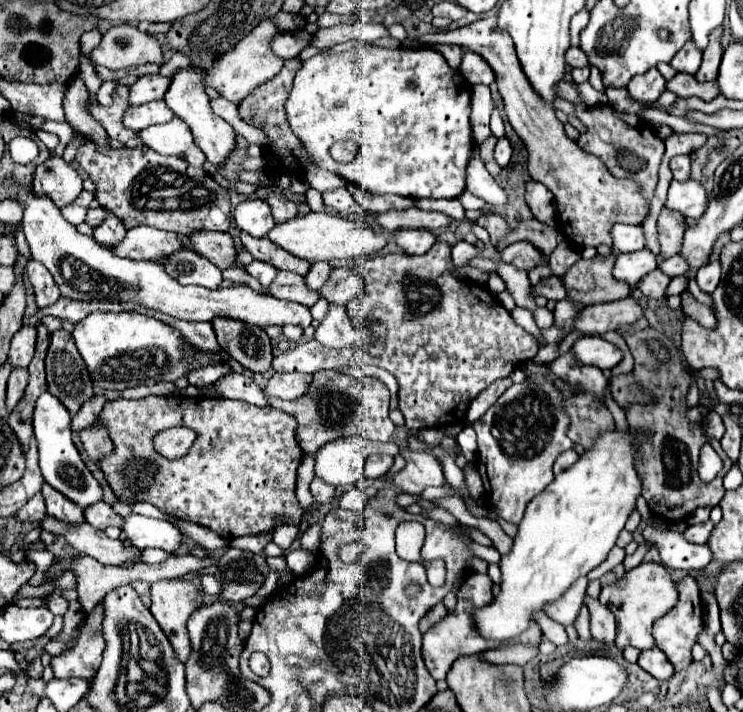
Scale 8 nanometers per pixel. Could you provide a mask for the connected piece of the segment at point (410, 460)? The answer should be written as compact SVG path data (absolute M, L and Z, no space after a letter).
M396 428L396 444L400 454L406 458L406 466L396 474L386 474L384 478L394 482L400 492L406 494L422 494L428 486L444 486L444 474L438 460L424 452L410 452L408 450L410 434L404 428Z

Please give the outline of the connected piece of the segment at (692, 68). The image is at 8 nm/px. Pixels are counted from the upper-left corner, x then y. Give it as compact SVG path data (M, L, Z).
M688 42L678 54L676 58L670 62L670 66L676 70L676 72L686 72L686 74L694 74L698 70L702 62L702 52L698 52L698 48Z

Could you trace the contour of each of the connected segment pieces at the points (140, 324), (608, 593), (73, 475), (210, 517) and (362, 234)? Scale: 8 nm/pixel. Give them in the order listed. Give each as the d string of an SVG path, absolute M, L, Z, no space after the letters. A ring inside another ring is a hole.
M138 312L90 314L74 326L72 336L98 390L124 390L142 384L152 386L158 382L174 382L184 376L188 368L216 364L222 358L212 352L204 352L204 356L198 358L186 356L180 350L182 336L176 328Z
M644 562L640 566L636 566L634 570L626 572L620 580L616 580L610 586L604 586L600 592L600 602L614 612L616 616L616 630L618 634L632 634L634 638L616 638L616 646L618 650L624 650L628 646L634 648L652 648L654 638L650 634L654 620L662 618L678 600L678 592L674 588L674 582L670 578L670 572L662 566L662 564L654 564L654 562Z
M46 391L36 401L33 413L33 432L38 440L40 450L40 470L44 480L62 492L66 498L76 502L82 510L98 500L102 500L102 488L96 482L96 478L90 474L90 470L84 466L74 442L72 442L72 430L70 430L70 412L66 406L58 402L58 398Z
M148 396L140 400L112 400L104 404L104 410L98 418L108 430L116 446L112 456L102 460L104 476L122 500L144 500L160 508L162 512L182 516L186 520L208 526L218 536L236 538L268 532L274 526L276 514L286 514L286 522L300 524L302 508L296 500L296 470L302 462L302 448L296 440L296 422L290 414L274 408L258 408L244 404L240 400L222 400L222 398L186 398L186 396ZM186 426L197 433L194 446L180 460L162 458L154 446L152 438L156 432Z
M310 212L306 216L294 216L290 222L276 224L270 234L266 234L268 240L272 240L276 246L284 248L286 252L304 258L308 262L320 262L320 260L350 260L350 258L362 258L372 256L380 252L386 246L386 238L376 234L368 224L340 218L328 212Z

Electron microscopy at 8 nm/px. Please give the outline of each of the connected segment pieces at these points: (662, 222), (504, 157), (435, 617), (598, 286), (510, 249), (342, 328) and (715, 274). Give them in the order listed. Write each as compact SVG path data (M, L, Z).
M662 206L660 216L658 216L658 238L660 238L660 256L662 258L670 258L678 252L680 242L682 242L682 234L684 234L684 222L686 218L682 218L680 214L674 214L674 210L666 210L666 206Z
M498 138L496 148L494 148L494 160L496 160L496 164L502 166L502 168L506 168L506 162L510 160L510 154L512 154L512 148L506 142L506 138Z
M440 602L440 604L436 604L422 620L420 620L420 630L428 630L432 624L436 624L440 618L444 618L444 614L446 614L448 610L446 610L446 606Z
M614 254L608 258L596 256L592 260L578 260L560 278L566 288L566 300L592 306L612 300L622 300L630 296L630 286L612 278L610 270L614 266Z
M516 242L502 250L502 260L528 270L528 268L534 268L540 260L544 260L544 256L530 242Z
M330 304L328 316L316 328L314 338L322 346L334 348L334 350L360 346L360 344L366 344L366 342L370 344L370 342L376 340L372 332L352 324L352 318L346 314L344 306L332 306L332 304Z
M714 260L714 262L708 262L706 266L702 266L698 270L698 286L702 292L712 292L718 282L720 282L720 272L722 272L722 266L720 266L720 260Z

